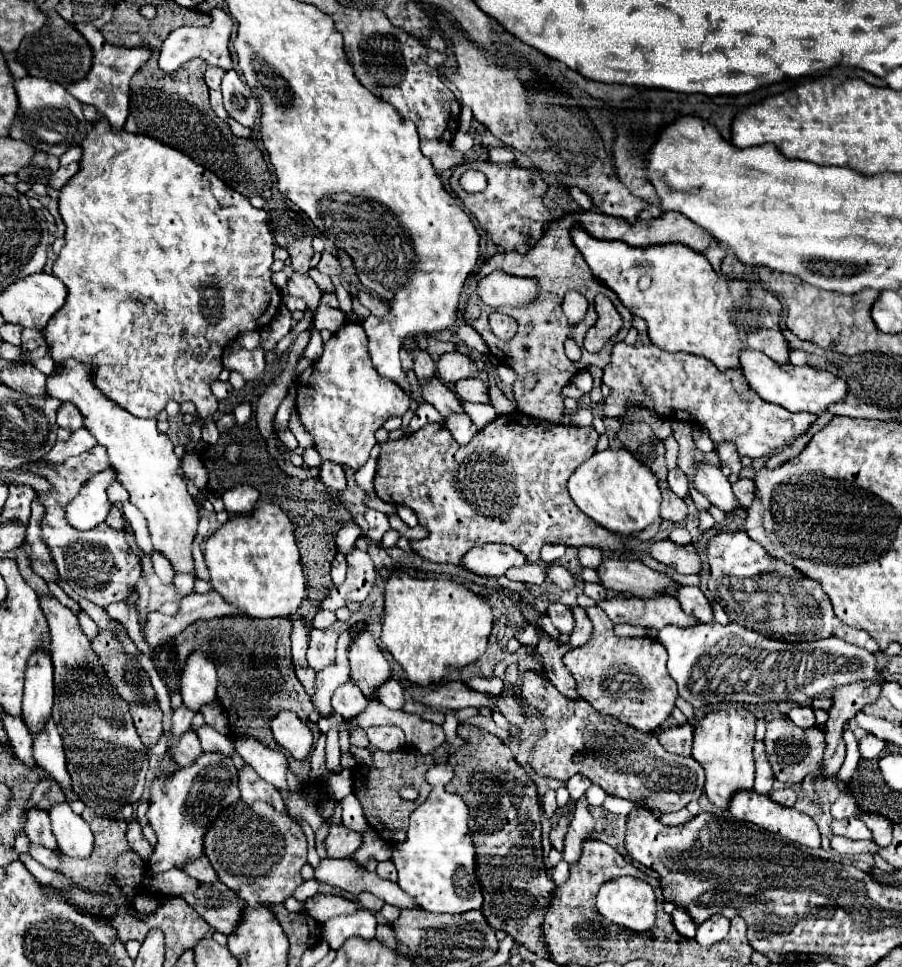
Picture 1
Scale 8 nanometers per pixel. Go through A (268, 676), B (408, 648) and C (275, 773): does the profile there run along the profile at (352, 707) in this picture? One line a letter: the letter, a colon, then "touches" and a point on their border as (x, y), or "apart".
A: apart
B: apart
C: apart

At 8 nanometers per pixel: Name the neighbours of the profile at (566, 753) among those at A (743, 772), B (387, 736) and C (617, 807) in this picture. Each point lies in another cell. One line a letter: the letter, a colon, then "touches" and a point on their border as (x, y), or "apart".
A: touches (703, 770)
B: apart
C: touches (629, 799)

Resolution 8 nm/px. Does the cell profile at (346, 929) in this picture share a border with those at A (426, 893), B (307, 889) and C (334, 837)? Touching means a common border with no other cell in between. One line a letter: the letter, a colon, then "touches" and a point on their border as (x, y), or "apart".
A: apart
B: apart
C: apart

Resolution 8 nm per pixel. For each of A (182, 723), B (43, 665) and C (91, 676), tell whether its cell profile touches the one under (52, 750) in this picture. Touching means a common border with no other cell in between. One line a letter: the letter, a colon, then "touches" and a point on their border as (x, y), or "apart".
A: apart
B: touches (42, 726)
C: touches (63, 750)

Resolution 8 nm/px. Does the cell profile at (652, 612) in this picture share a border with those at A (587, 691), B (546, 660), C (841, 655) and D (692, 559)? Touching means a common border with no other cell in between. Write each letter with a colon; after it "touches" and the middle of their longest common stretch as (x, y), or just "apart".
A: touches (605, 613)
B: apart
C: touches (678, 625)
D: apart

